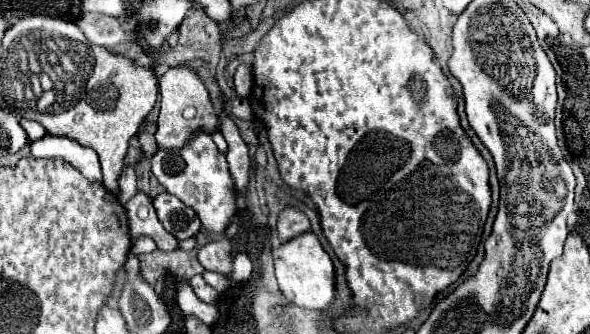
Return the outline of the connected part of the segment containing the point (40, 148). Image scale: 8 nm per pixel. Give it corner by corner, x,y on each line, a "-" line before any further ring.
44,135
42,139
38,139
30,145
30,151
34,157
62,157
72,167
76,167
86,179
96,179
102,183
96,151
80,145
78,141
74,141
70,137

